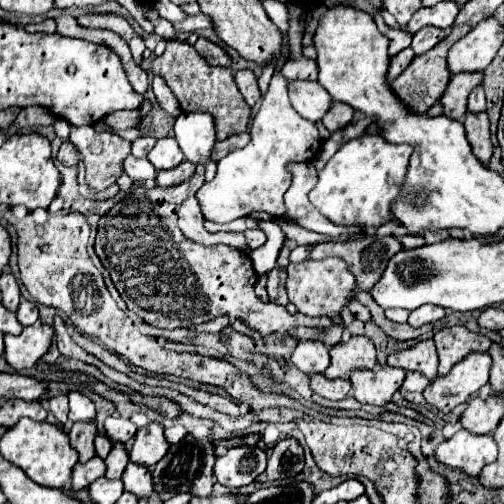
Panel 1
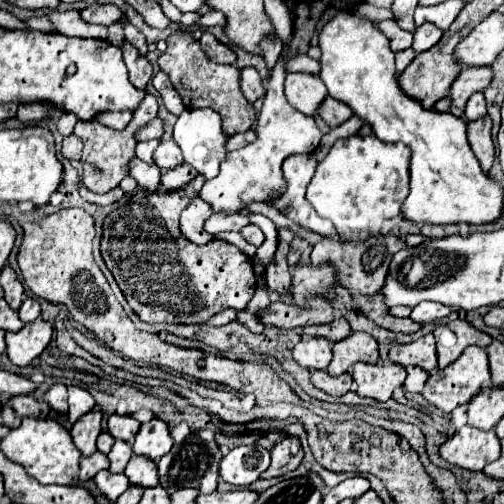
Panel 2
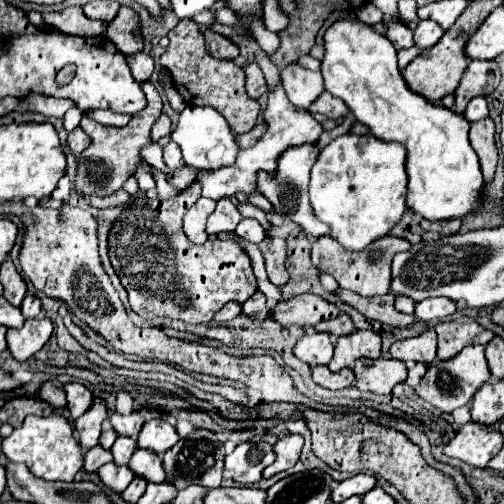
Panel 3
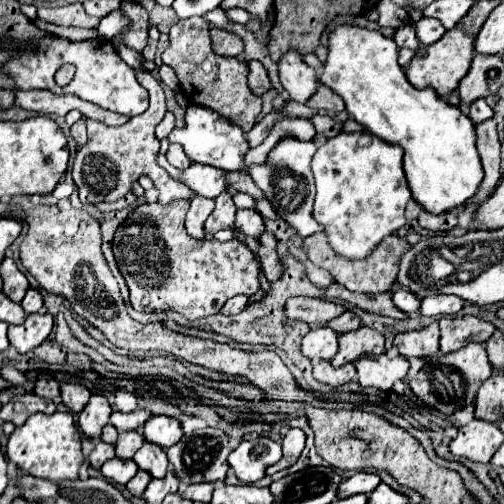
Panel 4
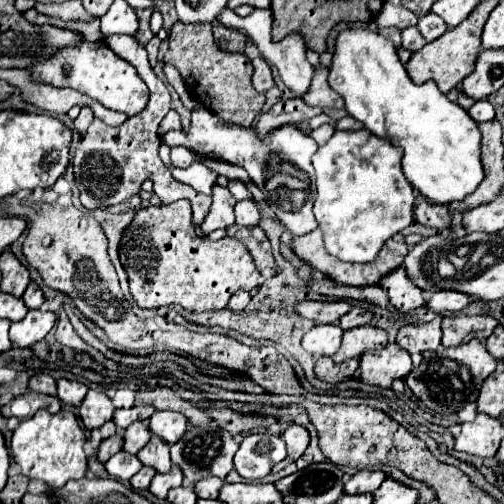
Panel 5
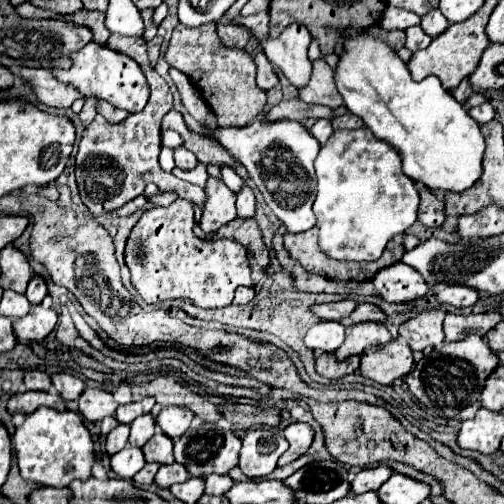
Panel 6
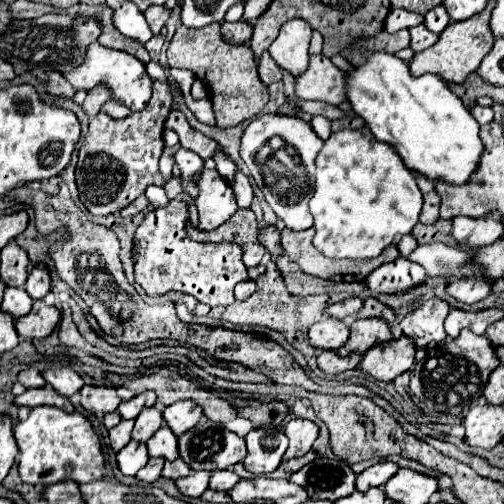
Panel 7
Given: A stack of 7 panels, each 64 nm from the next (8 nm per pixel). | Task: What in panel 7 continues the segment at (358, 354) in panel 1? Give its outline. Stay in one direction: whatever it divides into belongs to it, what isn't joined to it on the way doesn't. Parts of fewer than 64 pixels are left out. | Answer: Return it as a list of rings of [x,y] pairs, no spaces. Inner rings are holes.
[[[380,318],[356,320],[350,326],[348,342],[344,346],[340,346],[336,352],[338,352],[338,356],[348,356],[352,352],[364,354],[368,348],[390,342],[390,340],[392,340],[392,332],[384,320],[380,320]]]

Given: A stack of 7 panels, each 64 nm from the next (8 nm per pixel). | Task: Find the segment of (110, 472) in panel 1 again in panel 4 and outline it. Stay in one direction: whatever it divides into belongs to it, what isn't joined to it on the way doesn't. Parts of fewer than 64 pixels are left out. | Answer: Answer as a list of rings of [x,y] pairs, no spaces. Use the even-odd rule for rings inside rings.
[[[126,432],[126,434],[120,434],[118,440],[116,440],[116,458],[120,460],[128,460],[136,454],[136,450],[144,444],[140,432]]]

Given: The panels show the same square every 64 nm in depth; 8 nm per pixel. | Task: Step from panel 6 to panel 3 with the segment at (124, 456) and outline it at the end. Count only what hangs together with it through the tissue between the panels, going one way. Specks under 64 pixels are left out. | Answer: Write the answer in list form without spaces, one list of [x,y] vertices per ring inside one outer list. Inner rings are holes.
[[[104,464],[100,470],[98,470],[98,476],[100,476],[100,482],[114,494],[122,494],[128,484],[132,482],[132,472],[128,472],[128,466],[124,468],[116,468],[116,464]]]

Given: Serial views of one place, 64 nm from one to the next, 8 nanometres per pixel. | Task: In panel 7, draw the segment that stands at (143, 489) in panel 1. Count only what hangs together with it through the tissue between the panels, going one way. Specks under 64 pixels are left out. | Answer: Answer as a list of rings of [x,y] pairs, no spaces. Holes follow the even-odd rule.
[[[160,428],[148,442],[148,456],[150,458],[164,458],[164,460],[176,460],[176,436],[172,436],[172,432],[168,432],[168,428]]]

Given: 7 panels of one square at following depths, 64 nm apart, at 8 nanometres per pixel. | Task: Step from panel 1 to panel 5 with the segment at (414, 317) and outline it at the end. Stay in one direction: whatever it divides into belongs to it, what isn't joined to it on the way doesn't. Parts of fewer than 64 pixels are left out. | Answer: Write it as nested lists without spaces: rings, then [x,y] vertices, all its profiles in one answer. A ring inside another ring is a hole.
[[[434,292],[426,298],[426,308],[436,314],[460,312],[468,304],[470,304],[468,296],[460,296],[460,292]]]

